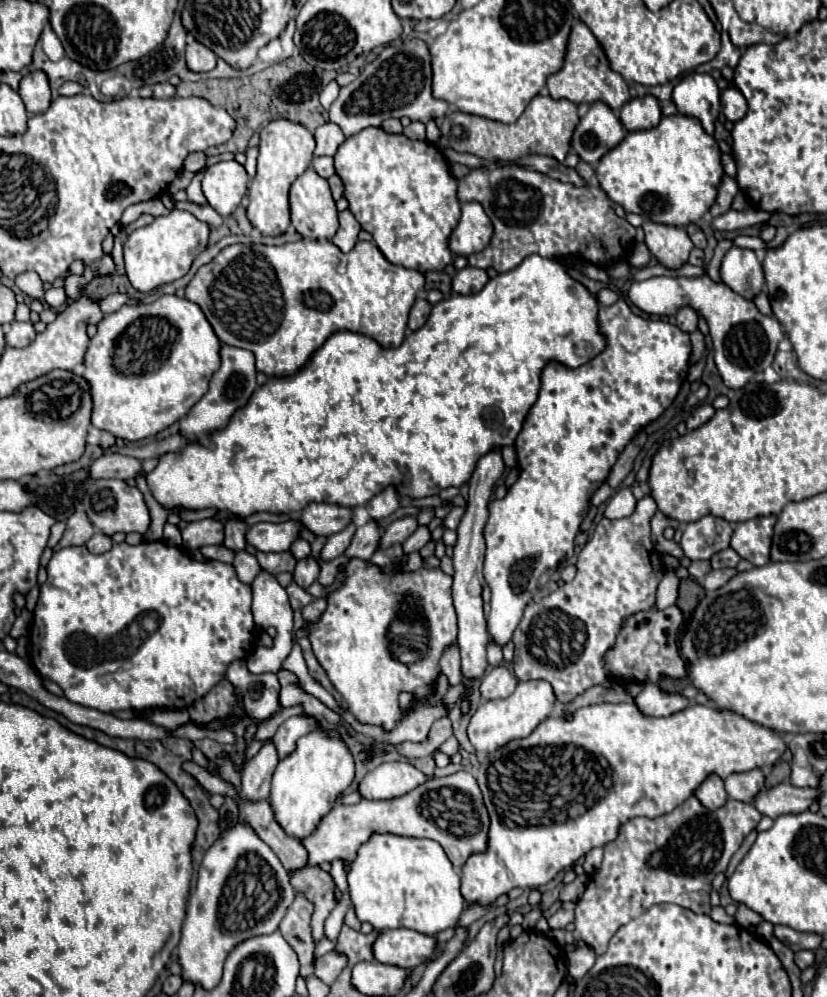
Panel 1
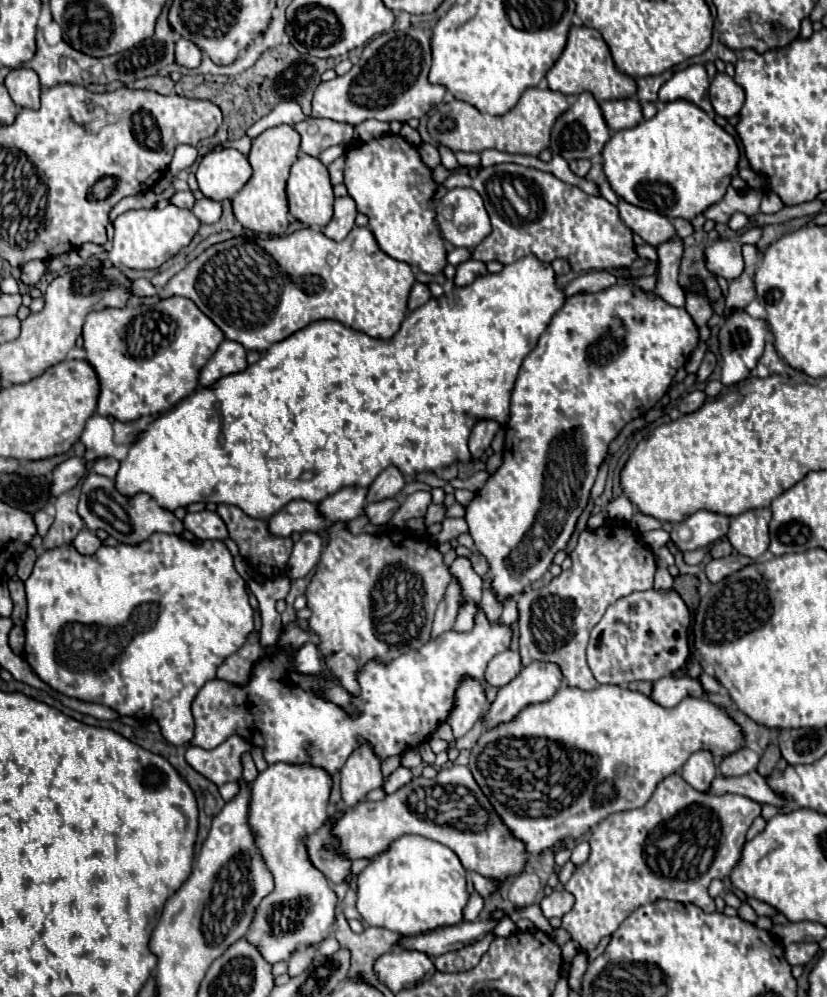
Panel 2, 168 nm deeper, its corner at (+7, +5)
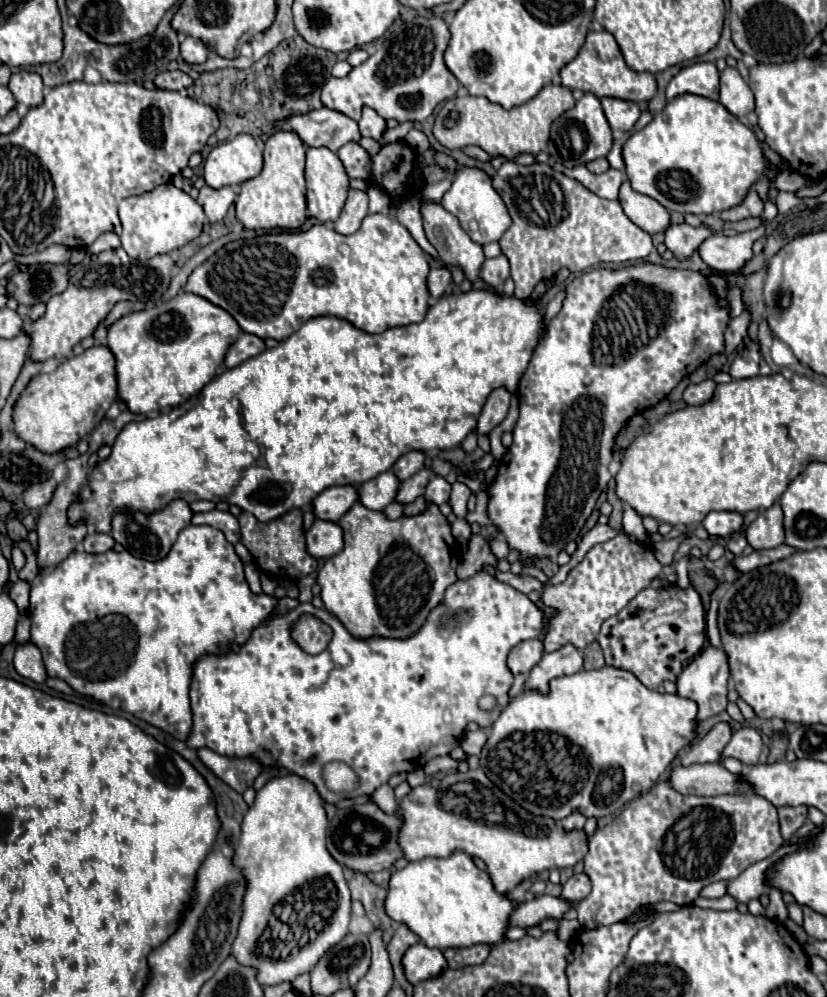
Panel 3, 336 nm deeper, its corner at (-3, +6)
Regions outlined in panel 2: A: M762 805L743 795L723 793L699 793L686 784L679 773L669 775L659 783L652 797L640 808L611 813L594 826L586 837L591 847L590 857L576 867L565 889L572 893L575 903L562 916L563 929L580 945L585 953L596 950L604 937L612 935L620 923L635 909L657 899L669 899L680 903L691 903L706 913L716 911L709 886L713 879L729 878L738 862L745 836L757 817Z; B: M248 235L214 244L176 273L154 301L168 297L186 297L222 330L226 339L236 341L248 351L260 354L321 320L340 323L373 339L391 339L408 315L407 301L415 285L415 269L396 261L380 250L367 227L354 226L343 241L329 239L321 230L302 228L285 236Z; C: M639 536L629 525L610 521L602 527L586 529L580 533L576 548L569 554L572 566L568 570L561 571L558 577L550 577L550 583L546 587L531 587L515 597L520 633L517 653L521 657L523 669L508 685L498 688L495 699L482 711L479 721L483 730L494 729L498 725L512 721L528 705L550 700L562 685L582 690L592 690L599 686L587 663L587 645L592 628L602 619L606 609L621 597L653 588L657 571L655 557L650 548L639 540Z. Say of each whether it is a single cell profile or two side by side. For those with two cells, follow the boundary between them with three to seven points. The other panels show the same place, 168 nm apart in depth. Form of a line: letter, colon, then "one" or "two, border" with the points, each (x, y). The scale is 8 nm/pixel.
A: one
B: one
C: two, border (523, 667), (533, 660), (543, 663), (554, 663), (561, 673), (562, 684)

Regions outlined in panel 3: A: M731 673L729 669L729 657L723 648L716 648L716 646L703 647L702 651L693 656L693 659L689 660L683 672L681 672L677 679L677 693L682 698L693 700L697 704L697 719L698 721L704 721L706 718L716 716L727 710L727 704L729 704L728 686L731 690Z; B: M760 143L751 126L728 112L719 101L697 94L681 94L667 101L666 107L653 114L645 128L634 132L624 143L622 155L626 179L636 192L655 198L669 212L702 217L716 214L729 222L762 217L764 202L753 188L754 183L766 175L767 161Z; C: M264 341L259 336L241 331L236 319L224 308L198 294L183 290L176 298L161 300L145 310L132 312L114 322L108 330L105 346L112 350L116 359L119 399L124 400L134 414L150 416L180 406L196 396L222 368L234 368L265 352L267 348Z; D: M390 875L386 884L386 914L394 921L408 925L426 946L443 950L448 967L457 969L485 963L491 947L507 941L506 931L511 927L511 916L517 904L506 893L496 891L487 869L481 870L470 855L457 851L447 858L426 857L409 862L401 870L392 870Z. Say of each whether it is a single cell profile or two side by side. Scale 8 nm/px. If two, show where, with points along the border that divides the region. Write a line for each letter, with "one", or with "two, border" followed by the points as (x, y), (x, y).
A: one
B: two, border (752, 186), (740, 203), (734, 207), (723, 209), (716, 214)
C: two, border (241, 331), (227, 349), (223, 360), (224, 367)
D: two, border (490, 947), (484, 943), (478, 943), (468, 947), (447, 947), (443, 950)

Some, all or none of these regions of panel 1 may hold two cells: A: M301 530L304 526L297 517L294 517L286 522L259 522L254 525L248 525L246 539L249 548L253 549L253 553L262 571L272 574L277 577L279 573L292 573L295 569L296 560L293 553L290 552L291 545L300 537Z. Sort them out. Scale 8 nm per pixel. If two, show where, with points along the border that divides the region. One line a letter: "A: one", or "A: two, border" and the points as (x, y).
A: two, border (253, 550), (259, 549), (265, 552), (289, 550)

